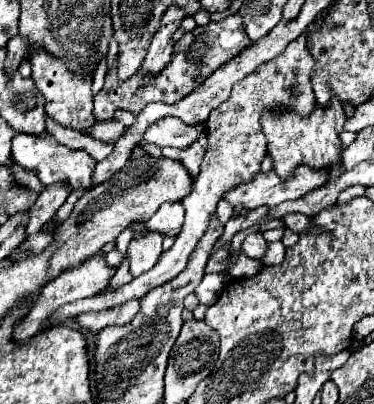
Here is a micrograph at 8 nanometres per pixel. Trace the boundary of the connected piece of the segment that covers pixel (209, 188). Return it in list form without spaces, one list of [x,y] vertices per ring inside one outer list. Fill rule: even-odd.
[[[301,34],[297,40],[293,40],[283,54],[279,54],[277,58],[261,64],[255,72],[251,72],[249,76],[245,76],[241,82],[237,82],[231,90],[231,96],[229,100],[225,100],[225,104],[221,104],[217,110],[213,110],[213,114],[209,116],[209,122],[205,124],[207,128],[207,134],[209,134],[209,146],[207,146],[207,152],[205,152],[205,158],[203,158],[203,164],[201,164],[201,172],[197,176],[197,182],[193,184],[193,190],[191,194],[187,194],[181,202],[185,206],[185,224],[179,232],[179,236],[175,238],[175,244],[165,250],[161,254],[161,258],[155,262],[153,270],[147,270],[145,274],[141,274],[139,278],[133,278],[129,284],[125,284],[123,288],[117,288],[113,292],[105,292],[105,294],[97,294],[93,298],[85,298],[85,300],[77,300],[77,302],[71,302],[71,304],[65,304],[61,310],[57,310],[51,318],[51,324],[61,324],[65,318],[69,316],[77,316],[77,314],[83,314],[83,312],[91,312],[91,310],[105,310],[105,308],[111,308],[111,306],[119,306],[131,298],[141,298],[143,294],[147,294],[151,288],[155,286],[161,286],[169,280],[173,280],[185,266],[187,266],[187,258],[189,254],[193,252],[193,246],[197,246],[197,242],[201,240],[201,234],[205,234],[205,226],[209,226],[209,214],[215,212],[217,208],[217,202],[219,198],[227,192],[227,190],[233,190],[235,186],[243,184],[243,182],[251,182],[253,176],[259,172],[261,168],[261,162],[267,154],[267,140],[265,140],[265,134],[263,134],[263,128],[259,124],[259,118],[263,114],[265,108],[279,108],[279,106],[293,106],[301,116],[307,116],[313,106],[315,106],[315,94],[311,90],[311,78],[313,74],[313,56],[307,52],[305,48],[305,34]]]

